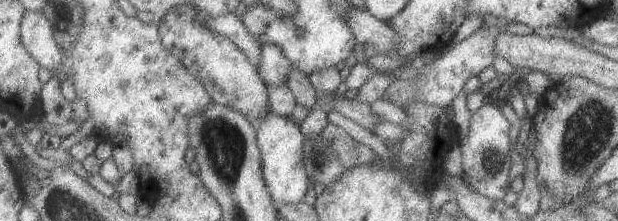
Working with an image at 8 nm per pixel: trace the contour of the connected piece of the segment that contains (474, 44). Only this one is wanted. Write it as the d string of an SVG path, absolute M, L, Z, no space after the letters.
M483 26L473 33L468 39L465 39L461 44L452 46L444 50L442 56L430 65L425 66L420 73L420 76L413 81L403 81L397 79L383 99L395 104L411 104L412 102L422 102L449 108L455 99L461 95L465 85L488 67L493 66L496 60L496 39L503 27Z

